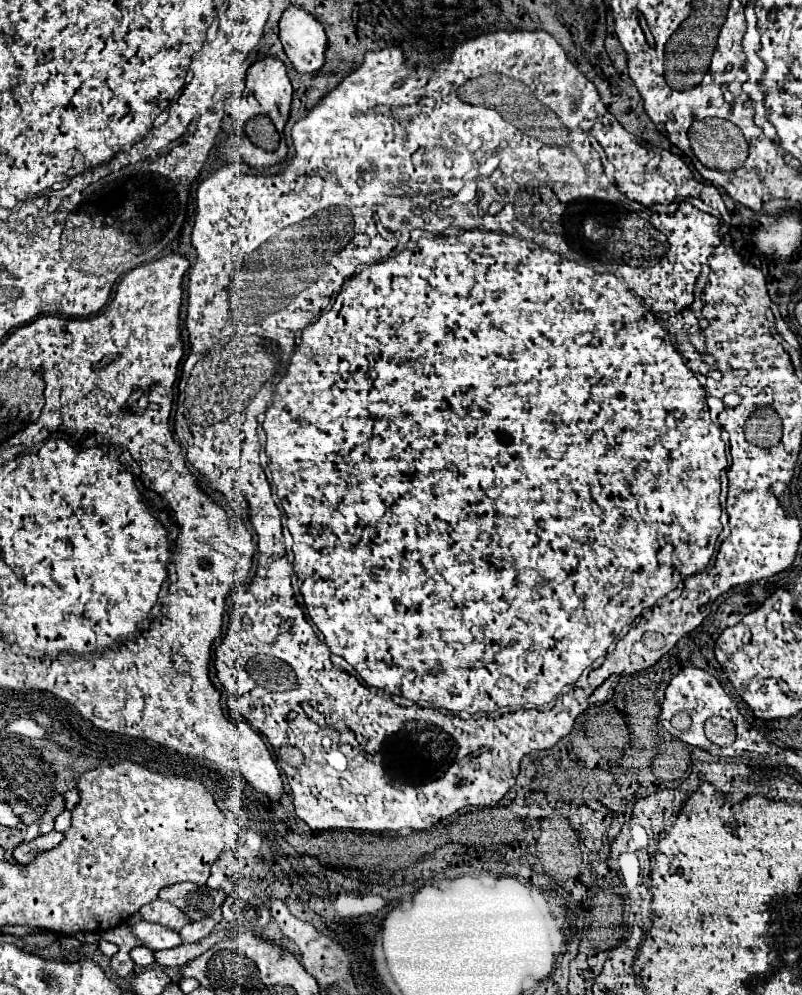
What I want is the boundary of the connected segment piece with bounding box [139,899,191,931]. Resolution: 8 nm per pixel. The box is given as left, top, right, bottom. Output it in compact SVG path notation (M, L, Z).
M155 899L151 901L149 905L145 905L141 911L145 921L153 921L153 923L161 923L165 927L171 927L175 931L179 931L183 925L191 923L191 919L179 911L175 905L171 905L169 901L163 901L163 899Z

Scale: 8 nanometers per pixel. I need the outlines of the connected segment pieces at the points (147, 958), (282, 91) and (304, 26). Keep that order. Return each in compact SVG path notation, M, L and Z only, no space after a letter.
M135 947L135 949L131 951L131 957L133 957L133 961L139 963L139 965L151 965L153 959L155 959L155 951L151 951L151 949L147 949L147 947Z
M271 57L255 61L247 71L247 91L257 99L259 113L269 115L277 131L283 133L293 95L283 61Z
M291 5L279 19L283 51L299 73L315 73L325 63L327 37L321 23L305 9Z

